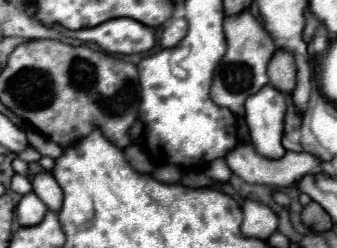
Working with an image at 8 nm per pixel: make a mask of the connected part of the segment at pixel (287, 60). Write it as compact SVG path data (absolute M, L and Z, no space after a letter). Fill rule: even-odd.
M276 50L268 64L268 78L274 88L290 94L296 88L296 64L294 56L284 50Z

